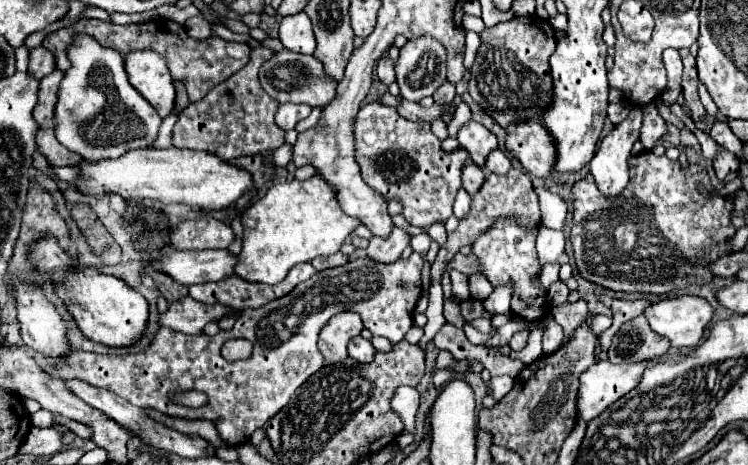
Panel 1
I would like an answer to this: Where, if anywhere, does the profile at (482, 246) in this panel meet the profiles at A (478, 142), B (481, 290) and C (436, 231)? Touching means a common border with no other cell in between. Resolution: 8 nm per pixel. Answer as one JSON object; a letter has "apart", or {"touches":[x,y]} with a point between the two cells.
{"A":"apart","B":{"touches":[486,278]},"C":"apart"}

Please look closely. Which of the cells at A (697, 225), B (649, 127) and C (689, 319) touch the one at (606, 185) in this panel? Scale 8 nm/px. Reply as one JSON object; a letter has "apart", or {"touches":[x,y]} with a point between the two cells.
{"A":{"touches":[602,192]},"B":{"touches":[641,123]},"C":"apart"}

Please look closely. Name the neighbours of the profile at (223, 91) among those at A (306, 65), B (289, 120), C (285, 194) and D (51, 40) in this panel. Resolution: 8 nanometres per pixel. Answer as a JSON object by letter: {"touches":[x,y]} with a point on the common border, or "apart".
{"A":{"touches":[263,87]},"B":{"touches":[276,121]},"C":"apart","D":{"touches":[225,79]}}

